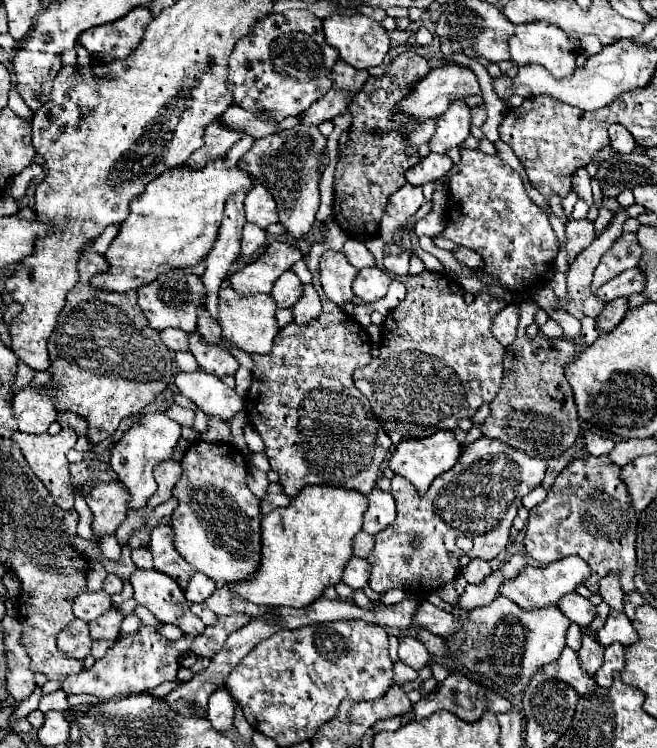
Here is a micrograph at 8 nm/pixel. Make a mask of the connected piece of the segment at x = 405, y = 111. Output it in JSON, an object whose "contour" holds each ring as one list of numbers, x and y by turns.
{"contour":[[442,66,442,68,434,68,430,70,428,76,424,76,420,80,420,84,416,84,412,88,412,92,402,100,398,102,398,106,392,110,392,126,390,130,404,130,408,122,424,122,424,120,430,120,430,118,438,118,446,108,448,108,448,102,452,100,462,100,466,96,478,95,480,96,481,89,474,76,472,70,464,68,464,66]]}

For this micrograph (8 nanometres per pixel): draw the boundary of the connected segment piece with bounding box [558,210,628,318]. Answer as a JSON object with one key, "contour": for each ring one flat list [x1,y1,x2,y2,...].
{"contour":[[624,210,616,212,612,224,592,242,592,246,588,246,588,250,580,252,576,256,576,262,572,262,572,266,568,268,568,272,566,272,568,296,564,300,558,300,558,306,562,310,566,310,568,314,572,314,576,318,584,318,584,316,596,318,600,314,604,304,596,302,590,292,594,266,600,262,600,258,608,250,608,246,612,246,612,242,622,234,622,224,626,218,628,218,628,214]]}

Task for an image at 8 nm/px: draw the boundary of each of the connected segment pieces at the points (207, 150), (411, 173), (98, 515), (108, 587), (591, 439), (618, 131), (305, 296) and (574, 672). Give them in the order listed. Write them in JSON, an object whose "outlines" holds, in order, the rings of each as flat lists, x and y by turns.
{"outlines":[[[212,122,204,130,204,144,198,152,194,152,184,166,188,168,202,168,208,160,216,160,218,156,224,156,234,142,242,138,240,132,228,132,220,126,220,122]],[[432,152,426,158,422,158,418,166,408,170,406,180,412,186,424,186,428,182,436,182,436,180,444,178,450,168,452,168,452,160,446,154,434,154]],[[110,482,94,486,84,500,92,512,92,530,96,540,104,534,114,534,120,522,126,518,128,512,128,494,124,494,124,486,120,482]],[[108,574,106,580,104,580,102,590,108,592,108,594,118,594,118,592,122,592,122,580,116,574]],[[584,432,584,448,592,456,600,456,600,454,608,454,614,448,614,442,608,438,602,438,598,434,592,434,592,432]],[[612,124,608,128,608,136,610,146,620,154,630,154,636,148,636,142,632,142,632,134,628,134,628,130,624,130,624,126,620,124]],[[304,284,304,292,300,296,300,300,296,302,296,306,292,306,292,314,294,314,294,322,298,326,308,326,310,320,314,320,322,310,318,292,314,290,312,284]],[[568,646,552,666,544,668,544,672,550,672,552,678,572,686,580,696,588,694,594,688,594,678,588,678,588,674,584,674,578,666,578,652,568,650]]]}

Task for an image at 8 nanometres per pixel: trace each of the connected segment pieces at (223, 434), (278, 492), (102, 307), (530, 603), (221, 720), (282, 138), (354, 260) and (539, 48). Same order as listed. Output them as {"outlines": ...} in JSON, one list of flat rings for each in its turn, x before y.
{"outlines":[[[208,416,208,430,202,432,200,438,206,440,206,442,224,442,224,444,228,444,232,440,230,426,228,426,228,422,222,422,220,418]],[[270,484,266,496,260,500,260,512,268,514,268,512,272,512,278,506,288,506,288,502,290,502,290,498,284,496,280,484]],[[86,246,78,262,80,280,68,292,66,304,58,316,58,324,48,338,50,352,50,384,58,390,54,398,56,410,70,410,88,420,88,440,92,444,112,436,122,418,138,414,172,378,172,352,160,342,158,330,148,326,140,306,136,306,136,290,116,294,92,290,90,278,102,272,106,260]],[[568,556,560,562,548,564,544,568,534,568,526,566,516,578,506,580,504,586,500,586,498,594,506,596,508,600,516,602,524,610,534,610,534,608,546,608,546,606,556,606,556,602,568,594,574,592,578,584,584,582,584,578,590,574,590,566,580,558,580,556]],[[218,688,210,700,208,700,208,714,206,718,212,722,212,728,218,732,226,732,232,728,232,718,234,718,234,698,228,694,228,690]],[[298,124,286,132,254,140,252,148,238,162,238,166,248,170,274,196,280,216,278,222,294,240,302,240,312,230,312,224,316,220,316,210,320,204,320,174,316,174,316,166,320,164,320,154,324,152,324,148,326,138,318,132,316,126]],[[348,240,342,248,344,256,348,258,348,262,356,268,356,270,362,270,362,268,368,268,368,266,374,266,374,256,368,252,368,248,364,246,362,240]],[[528,22,516,26,516,34,510,38,510,54,512,60,518,66,528,66,528,64,540,64,548,72,552,72,556,78,566,78,568,74,574,72,576,68,576,56,580,54,580,42,578,38,568,36,562,32,558,26,548,24,548,22]]]}

